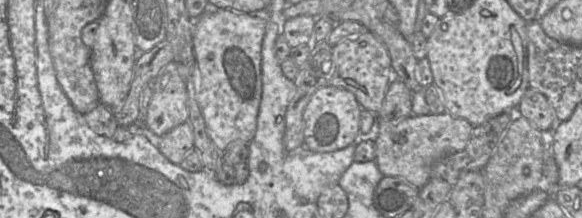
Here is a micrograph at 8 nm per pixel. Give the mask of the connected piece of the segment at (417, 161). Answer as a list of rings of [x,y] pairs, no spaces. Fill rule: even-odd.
[[[448,112],[414,115],[391,121],[377,120],[374,132],[375,162],[384,176],[406,179],[417,188],[430,180],[432,164],[446,154],[463,150],[470,138],[473,125]]]

